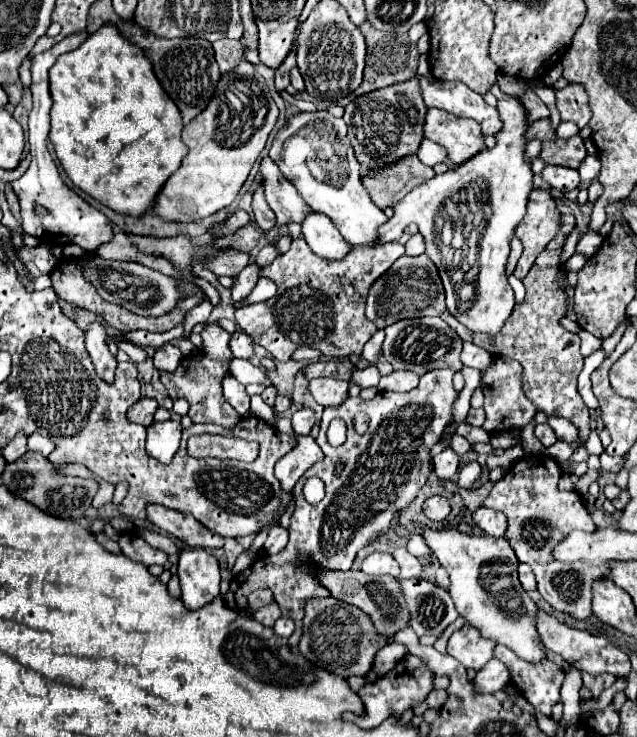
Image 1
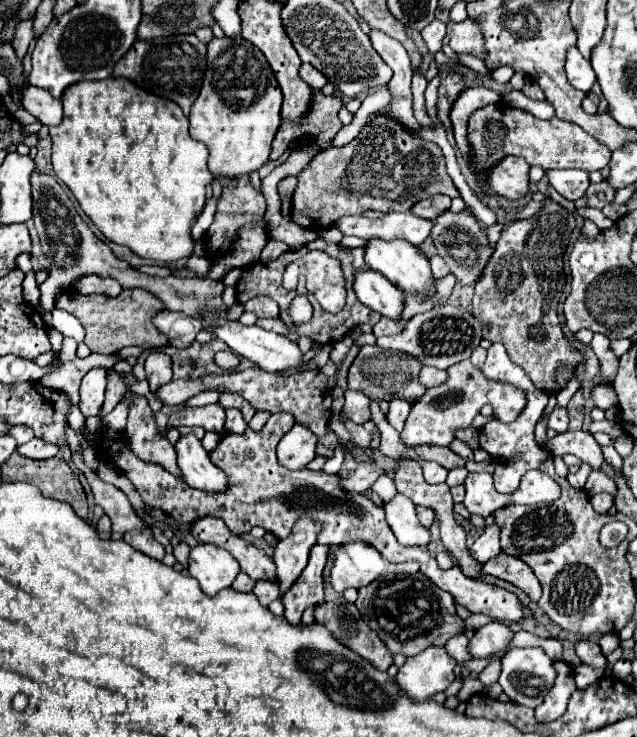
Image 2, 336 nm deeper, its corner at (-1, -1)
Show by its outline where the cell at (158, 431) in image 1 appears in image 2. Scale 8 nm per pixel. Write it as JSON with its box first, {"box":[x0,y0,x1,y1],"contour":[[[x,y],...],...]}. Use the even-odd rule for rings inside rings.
{"box":[174,434,226,492],"contour":[[[182,434],[174,448],[178,454],[178,468],[182,472],[182,480],[190,488],[206,492],[220,492],[226,488],[226,474],[210,462],[208,452],[194,434]]]}

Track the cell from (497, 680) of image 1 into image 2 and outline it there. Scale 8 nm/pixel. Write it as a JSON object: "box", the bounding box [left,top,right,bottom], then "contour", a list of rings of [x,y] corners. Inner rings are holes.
{"box":[498,648,554,708],"contour":[[[512,648],[502,656],[498,684],[518,704],[536,708],[554,682],[554,666],[542,648]]]}

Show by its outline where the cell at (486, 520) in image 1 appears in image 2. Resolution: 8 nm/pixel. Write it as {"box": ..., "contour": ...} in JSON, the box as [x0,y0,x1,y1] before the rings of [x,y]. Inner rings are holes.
{"box":[470,524,502,562],"contour":[[[496,524],[492,526],[486,526],[484,532],[480,534],[480,538],[472,544],[470,548],[472,556],[476,556],[478,562],[488,562],[492,558],[496,558],[496,554],[502,552],[500,545],[500,528]]]}

